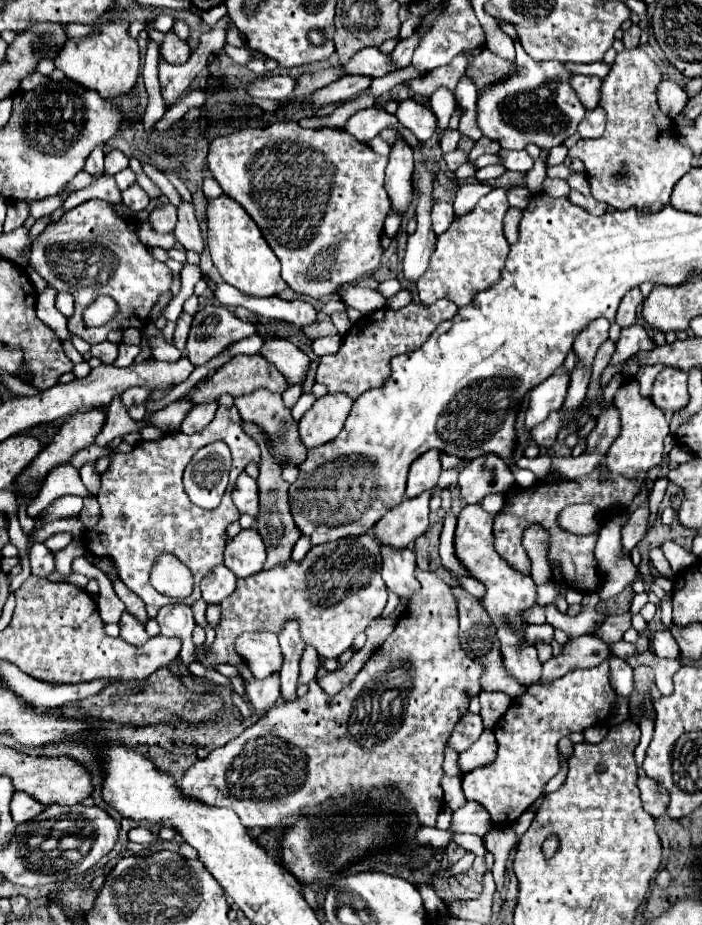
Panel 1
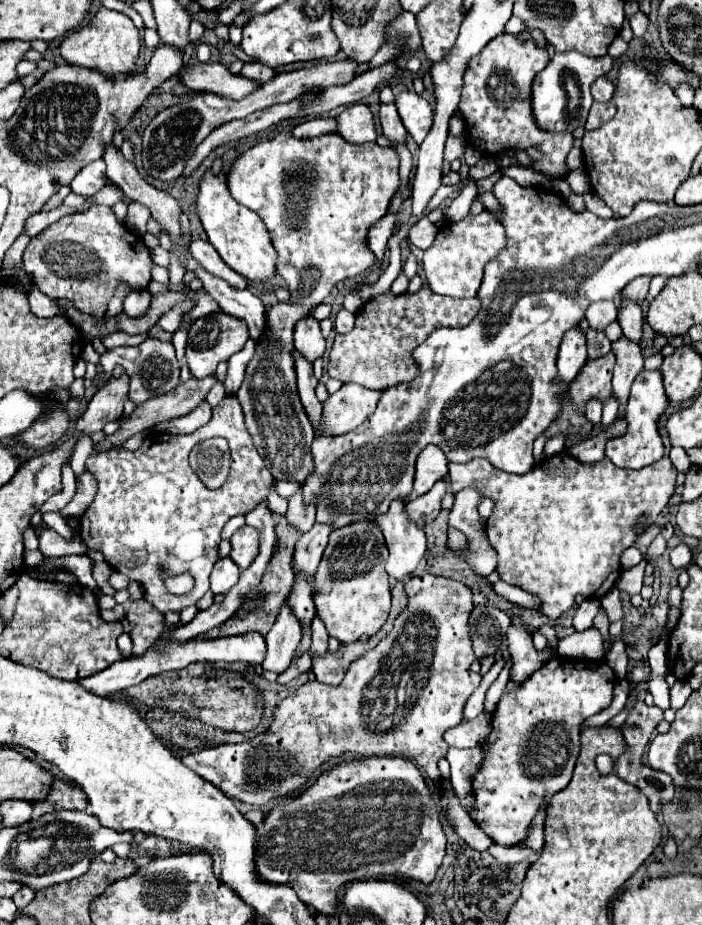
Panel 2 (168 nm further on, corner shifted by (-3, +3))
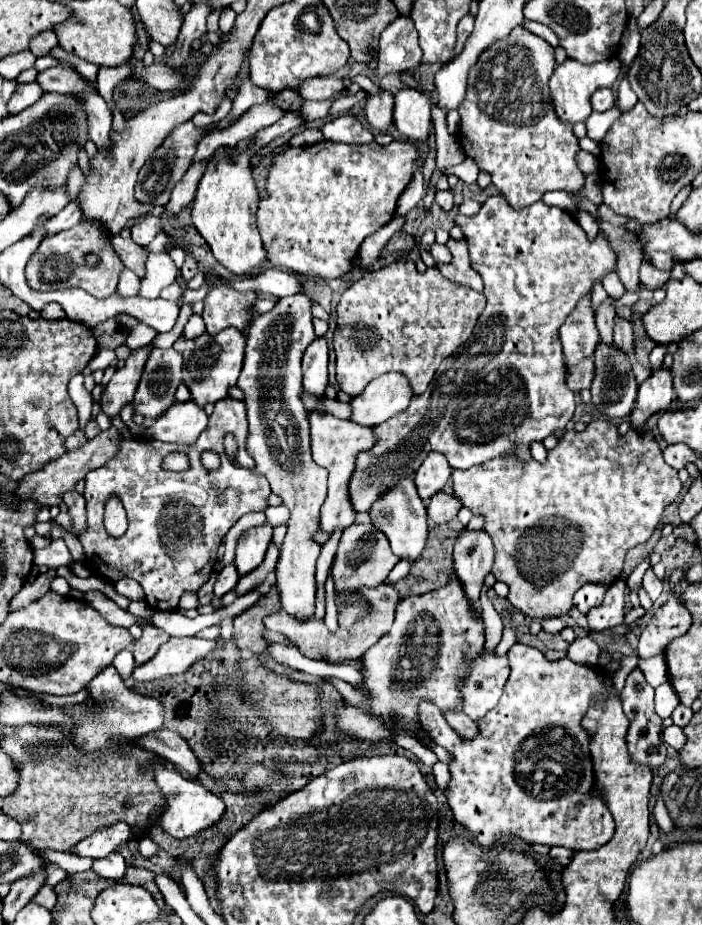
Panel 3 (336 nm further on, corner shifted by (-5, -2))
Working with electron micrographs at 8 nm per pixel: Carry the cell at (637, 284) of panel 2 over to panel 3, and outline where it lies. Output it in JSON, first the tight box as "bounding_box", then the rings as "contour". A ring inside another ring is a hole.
{"bounding_box":[639,262,671,290],"contour":[[[643,262],[641,270],[639,270],[639,278],[641,278],[643,286],[647,286],[649,290],[655,290],[655,288],[665,286],[665,282],[671,278],[671,272],[659,272],[649,262]]]}

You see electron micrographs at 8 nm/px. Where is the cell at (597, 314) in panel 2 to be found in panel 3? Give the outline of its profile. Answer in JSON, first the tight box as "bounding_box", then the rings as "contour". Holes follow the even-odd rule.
{"bounding_box":[613,286,645,308],"contour":[[[639,286],[639,292],[625,292],[621,298],[617,298],[617,300],[613,302],[613,306],[615,306],[615,308],[621,308],[621,306],[633,306],[635,300],[641,298],[643,292],[645,292],[643,286]]]}

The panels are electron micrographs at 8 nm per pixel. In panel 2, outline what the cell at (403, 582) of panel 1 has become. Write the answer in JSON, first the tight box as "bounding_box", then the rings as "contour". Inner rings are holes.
{"bounding_box":[375,499,425,581],"contour":[[[395,499],[389,505],[389,511],[379,515],[375,521],[385,535],[385,543],[389,549],[387,573],[397,581],[403,581],[425,555],[425,531],[413,519],[409,519],[405,511],[407,499]]]}

